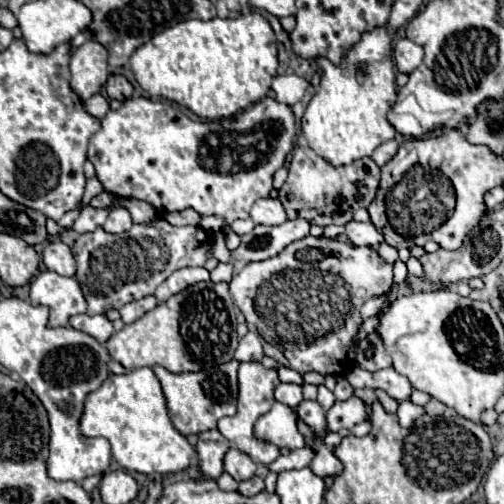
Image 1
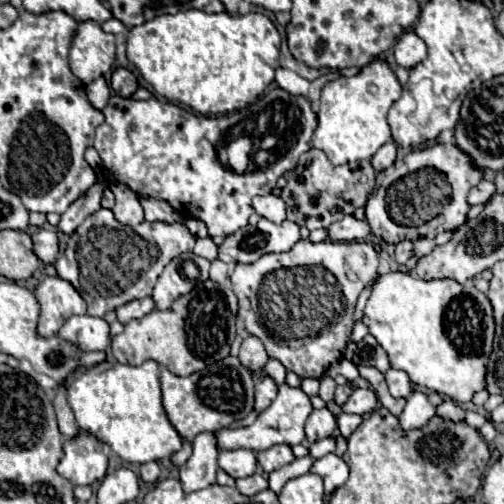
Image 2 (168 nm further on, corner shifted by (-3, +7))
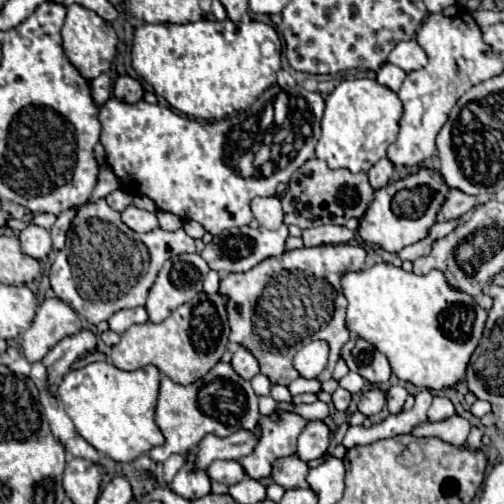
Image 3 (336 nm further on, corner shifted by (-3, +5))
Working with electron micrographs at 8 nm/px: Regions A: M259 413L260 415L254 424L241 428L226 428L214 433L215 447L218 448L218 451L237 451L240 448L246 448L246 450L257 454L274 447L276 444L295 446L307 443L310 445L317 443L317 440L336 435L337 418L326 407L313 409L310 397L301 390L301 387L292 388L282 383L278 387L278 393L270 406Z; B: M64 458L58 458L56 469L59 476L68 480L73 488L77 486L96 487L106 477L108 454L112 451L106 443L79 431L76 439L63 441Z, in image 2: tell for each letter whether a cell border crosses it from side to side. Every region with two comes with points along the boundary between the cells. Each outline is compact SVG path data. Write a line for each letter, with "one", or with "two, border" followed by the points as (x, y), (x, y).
A: two, border (312, 408), (304, 423), (305, 442)
B: one

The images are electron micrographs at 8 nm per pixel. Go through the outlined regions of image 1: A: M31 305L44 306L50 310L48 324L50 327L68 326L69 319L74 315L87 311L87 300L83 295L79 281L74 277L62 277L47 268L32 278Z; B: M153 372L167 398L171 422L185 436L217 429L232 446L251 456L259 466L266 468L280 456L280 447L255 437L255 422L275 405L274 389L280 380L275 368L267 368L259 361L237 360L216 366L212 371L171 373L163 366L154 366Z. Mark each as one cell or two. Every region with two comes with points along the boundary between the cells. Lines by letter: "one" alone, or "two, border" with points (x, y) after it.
A: one
B: two, border (240, 362), (237, 367), (235, 412), (232, 415), (223, 416), (217, 422), (216, 428)

